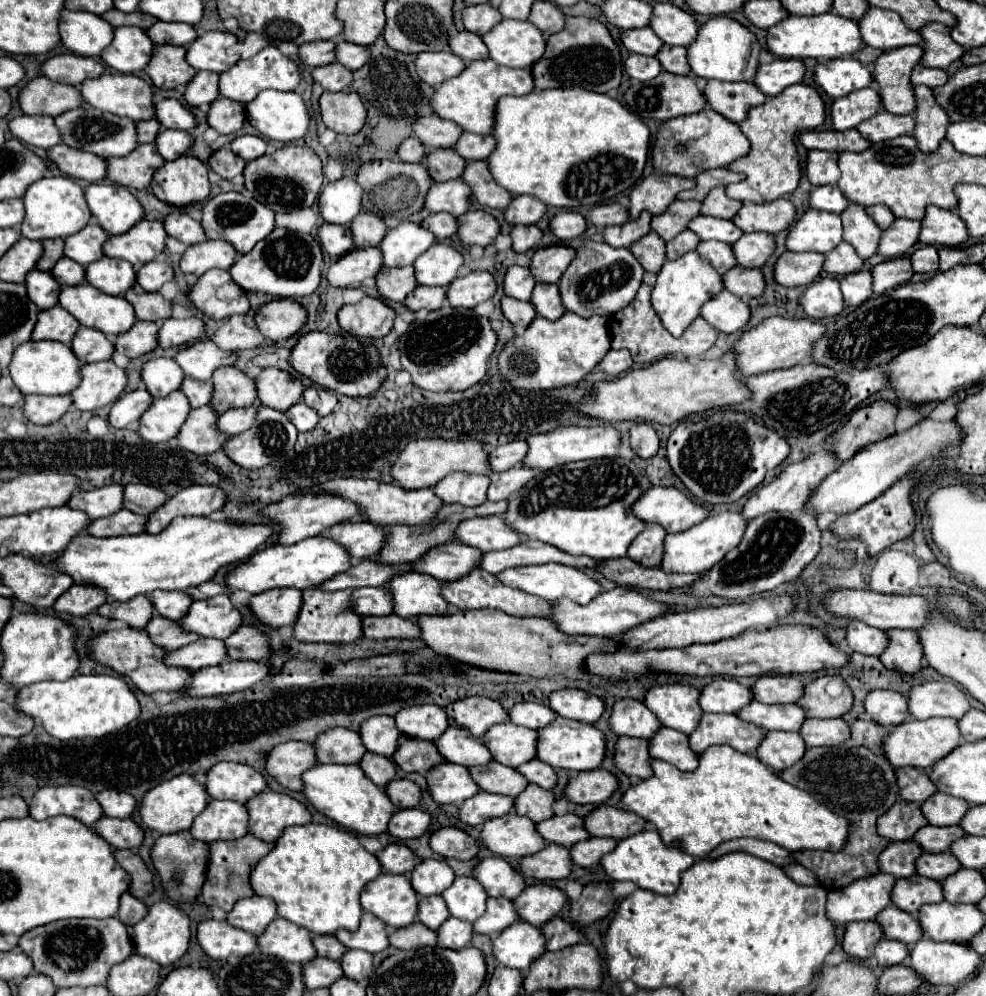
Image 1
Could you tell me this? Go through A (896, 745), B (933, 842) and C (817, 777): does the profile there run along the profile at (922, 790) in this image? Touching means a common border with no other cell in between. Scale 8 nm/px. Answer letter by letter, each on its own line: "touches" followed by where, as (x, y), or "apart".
A: touches (911, 766)
B: apart
C: touches (896, 783)

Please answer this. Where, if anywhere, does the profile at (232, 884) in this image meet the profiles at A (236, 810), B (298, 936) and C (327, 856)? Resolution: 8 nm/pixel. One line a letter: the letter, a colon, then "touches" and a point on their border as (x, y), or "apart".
A: touches (228, 839)
B: apart
C: touches (253, 869)

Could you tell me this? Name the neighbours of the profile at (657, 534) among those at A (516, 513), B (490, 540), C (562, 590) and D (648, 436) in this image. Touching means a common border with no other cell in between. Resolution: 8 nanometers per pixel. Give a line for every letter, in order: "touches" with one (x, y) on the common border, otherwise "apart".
A: touches (635, 538)
B: apart
C: apart
D: apart

